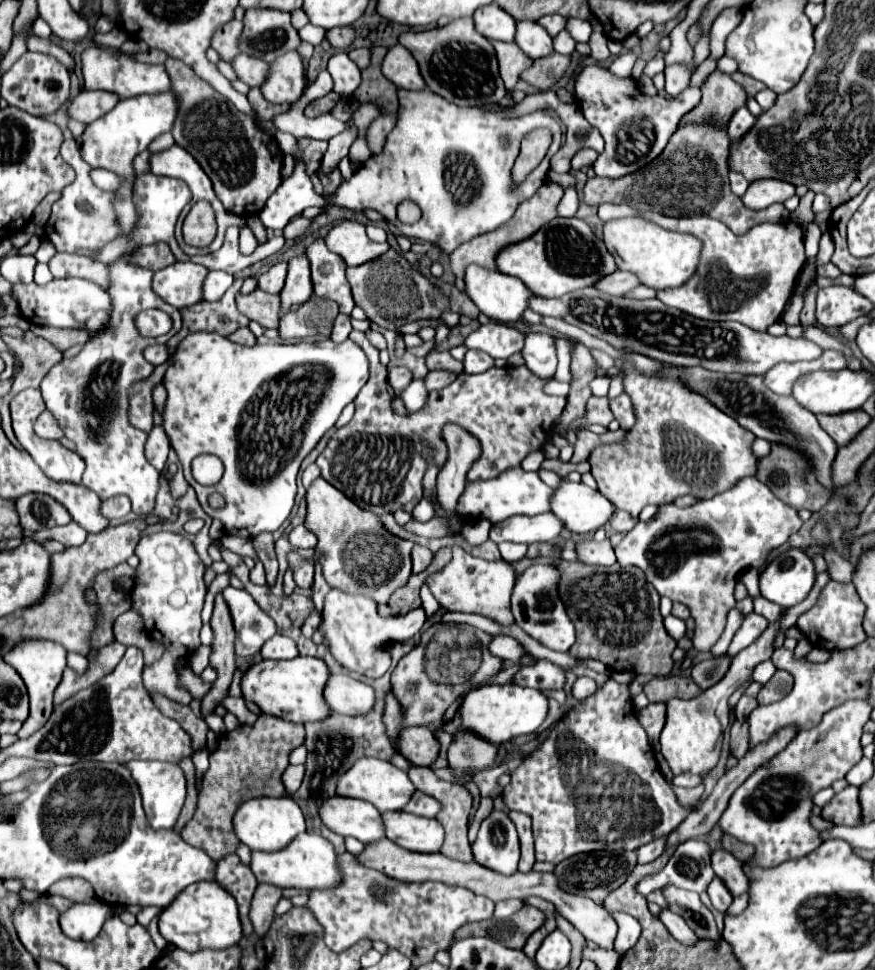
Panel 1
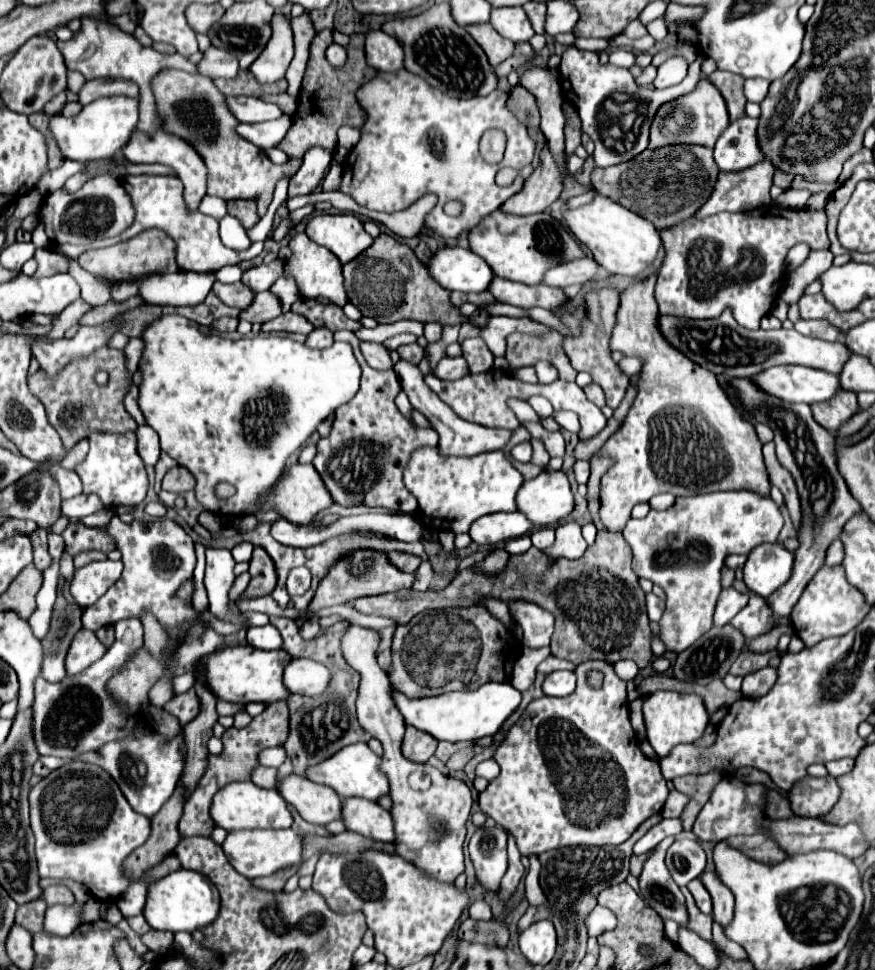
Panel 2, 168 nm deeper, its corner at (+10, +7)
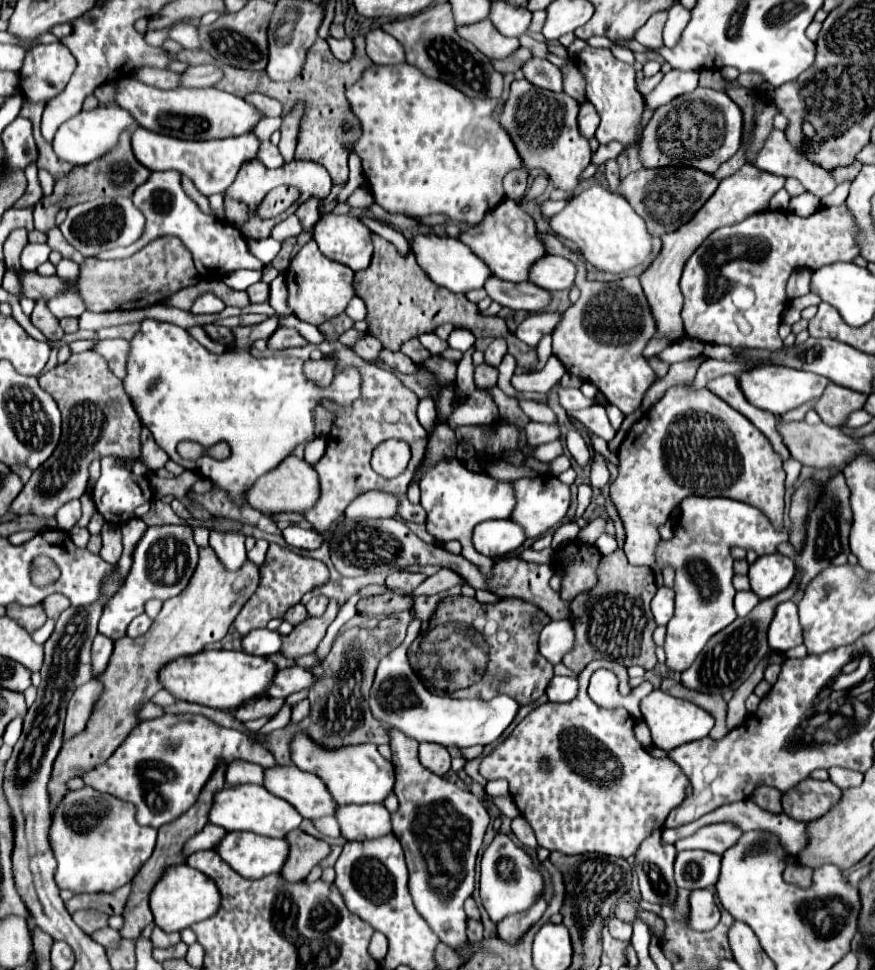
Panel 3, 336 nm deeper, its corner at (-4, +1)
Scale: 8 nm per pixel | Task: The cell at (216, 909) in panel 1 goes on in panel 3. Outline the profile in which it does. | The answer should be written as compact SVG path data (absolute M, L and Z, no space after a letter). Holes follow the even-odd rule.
M179 864L179 866L171 866L171 870L167 870L163 874L163 880L157 882L155 892L149 898L149 904L151 904L155 924L161 930L181 932L181 930L193 926L195 922L203 922L203 920L211 918L211 914L217 914L219 906L221 906L221 894L217 890L215 882L211 882L205 874L201 874L199 870L195 870L187 864Z

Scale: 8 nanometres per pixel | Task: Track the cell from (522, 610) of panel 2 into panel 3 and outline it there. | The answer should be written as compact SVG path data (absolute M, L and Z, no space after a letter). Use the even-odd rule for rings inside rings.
M551 620L543 626L539 636L539 652L551 662L559 664L573 646L573 626L569 620Z

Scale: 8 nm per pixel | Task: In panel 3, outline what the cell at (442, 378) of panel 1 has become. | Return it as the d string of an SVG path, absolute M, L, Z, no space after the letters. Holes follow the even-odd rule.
M489 364L475 366L475 386L477 388L491 388L497 384L497 370Z

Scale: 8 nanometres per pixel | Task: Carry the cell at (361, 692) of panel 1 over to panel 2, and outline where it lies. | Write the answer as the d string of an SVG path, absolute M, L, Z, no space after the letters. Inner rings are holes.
M293 658L283 670L283 684L293 694L317 696L325 692L329 676L331 672L327 666L309 658Z

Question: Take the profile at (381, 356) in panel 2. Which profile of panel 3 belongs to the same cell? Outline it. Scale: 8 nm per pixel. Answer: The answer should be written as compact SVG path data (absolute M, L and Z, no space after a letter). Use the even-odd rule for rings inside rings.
M367 336L363 340L359 340L355 346L355 352L363 358L363 360L369 360L369 362L379 362L379 354L383 350L383 344L379 340L375 340L373 336Z

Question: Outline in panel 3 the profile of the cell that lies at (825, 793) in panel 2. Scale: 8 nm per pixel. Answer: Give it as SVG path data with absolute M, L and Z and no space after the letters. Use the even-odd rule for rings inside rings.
M807 778L799 782L793 790L785 792L781 798L783 810L787 816L799 822L813 822L827 814L837 802L843 792L831 780L813 780Z

